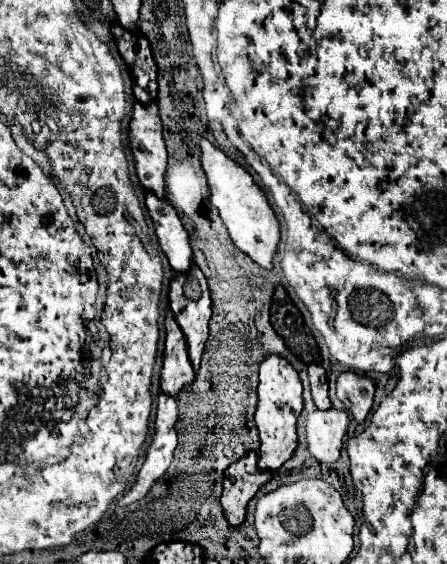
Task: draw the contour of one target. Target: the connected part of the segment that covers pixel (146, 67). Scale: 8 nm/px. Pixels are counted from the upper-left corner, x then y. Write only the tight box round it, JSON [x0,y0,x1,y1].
[110,24,156,104]

